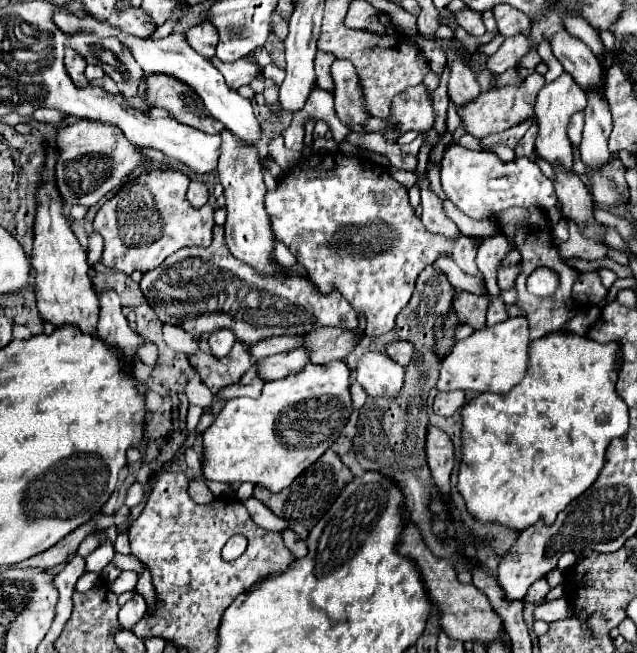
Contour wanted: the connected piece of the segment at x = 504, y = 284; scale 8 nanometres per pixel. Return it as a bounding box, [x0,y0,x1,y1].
[497,262,520,291]

